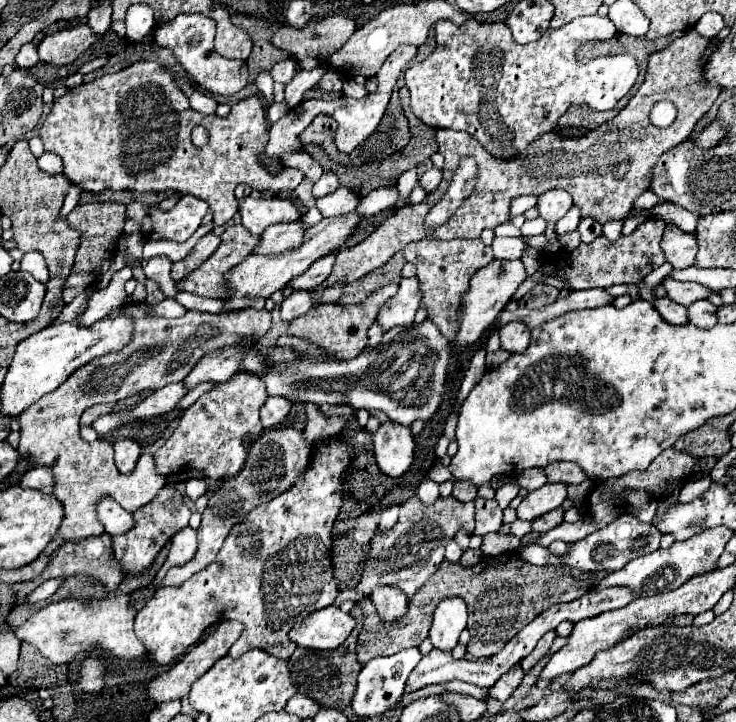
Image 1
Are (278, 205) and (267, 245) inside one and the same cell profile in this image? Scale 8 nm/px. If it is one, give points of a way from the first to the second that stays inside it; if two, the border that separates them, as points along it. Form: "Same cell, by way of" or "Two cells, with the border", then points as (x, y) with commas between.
Two cells, with the border (260, 237), (261, 234), (263, 234), (263, 232), (269, 226), (277, 225), (278, 223), (283, 222), (294, 222), (301, 217)

